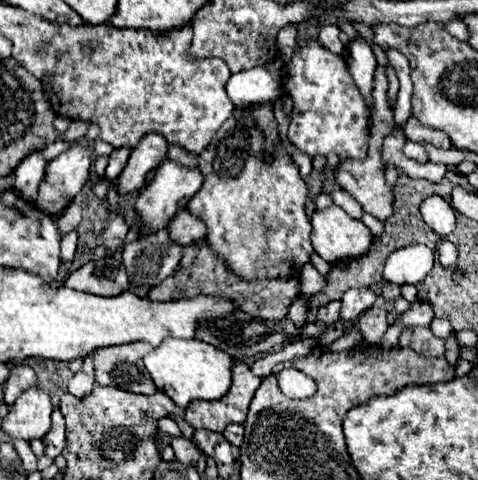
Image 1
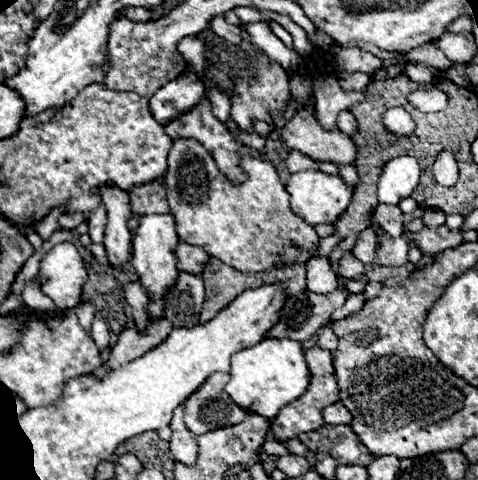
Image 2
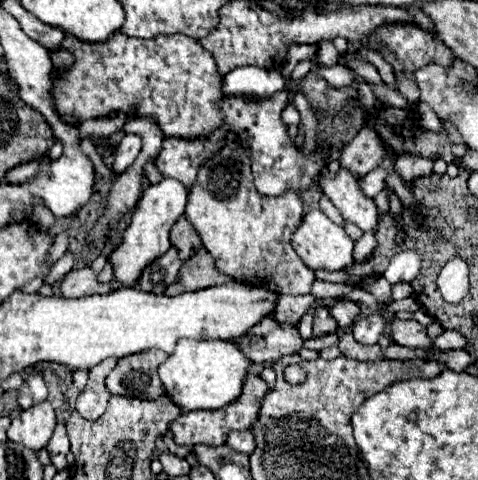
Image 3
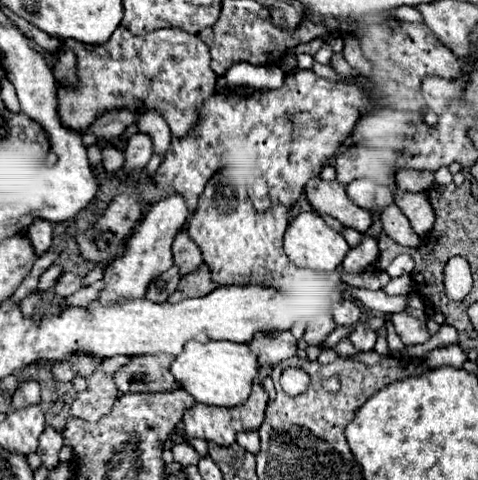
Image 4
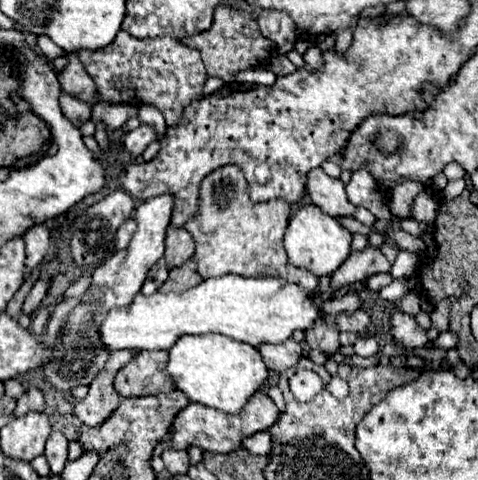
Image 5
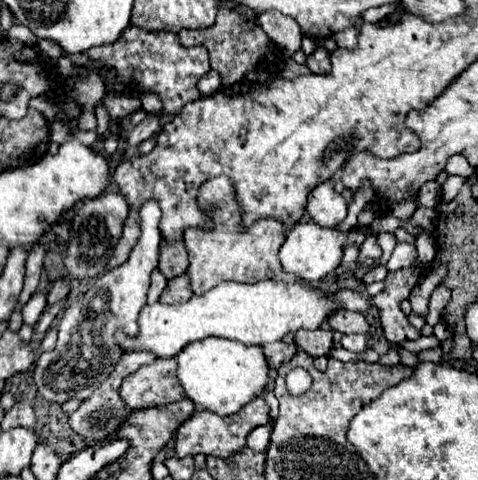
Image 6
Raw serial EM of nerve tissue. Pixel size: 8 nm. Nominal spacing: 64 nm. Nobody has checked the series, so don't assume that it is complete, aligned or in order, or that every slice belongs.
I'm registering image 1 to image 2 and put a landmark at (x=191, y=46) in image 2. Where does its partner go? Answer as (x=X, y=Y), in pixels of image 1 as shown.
(x=292, y=40)

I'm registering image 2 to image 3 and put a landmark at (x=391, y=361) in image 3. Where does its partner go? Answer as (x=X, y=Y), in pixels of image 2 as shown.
(x=431, y=271)

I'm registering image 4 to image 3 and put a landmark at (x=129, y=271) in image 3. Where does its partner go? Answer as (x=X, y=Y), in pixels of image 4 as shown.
(x=132, y=277)

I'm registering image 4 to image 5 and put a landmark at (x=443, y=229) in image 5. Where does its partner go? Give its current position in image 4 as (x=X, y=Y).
(x=443, y=227)

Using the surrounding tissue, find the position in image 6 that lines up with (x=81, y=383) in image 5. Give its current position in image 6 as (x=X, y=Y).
(x=76, y=389)

